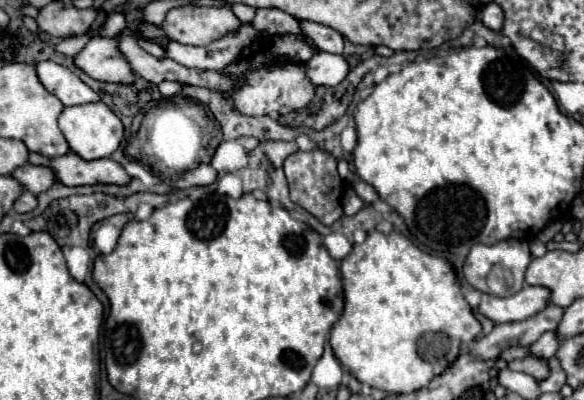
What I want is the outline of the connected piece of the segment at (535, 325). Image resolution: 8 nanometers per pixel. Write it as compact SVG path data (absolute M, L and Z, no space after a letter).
M546 306L542 312L534 314L532 318L526 318L522 322L510 322L510 324L496 324L494 330L478 340L474 350L470 350L476 358L488 360L496 358L504 348L510 346L530 346L536 342L544 332L556 330L562 320L564 308L560 306Z

